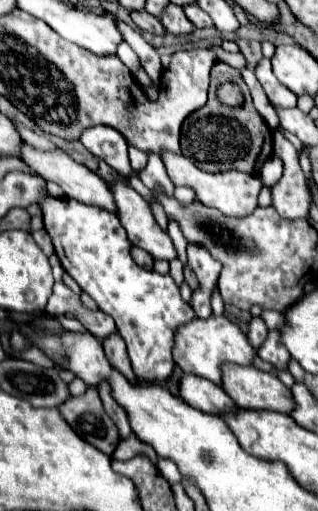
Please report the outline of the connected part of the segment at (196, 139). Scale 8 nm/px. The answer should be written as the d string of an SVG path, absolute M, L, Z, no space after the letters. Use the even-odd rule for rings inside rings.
M219 61L211 69L209 101L185 119L185 123L181 125L179 141L181 141L181 153L189 161L193 161L193 165L197 165L201 171L209 171L209 173L237 169L237 171L245 171L249 175L259 175L263 163L271 157L271 129L267 127L263 117L253 107L249 89L247 89L245 81L241 79L241 73ZM227 81L237 83L243 91L243 103L239 107L223 105L217 99L217 87Z

